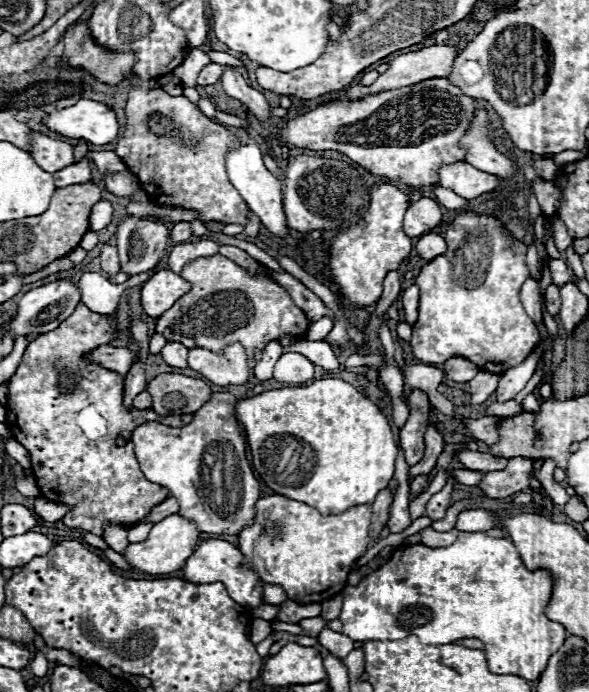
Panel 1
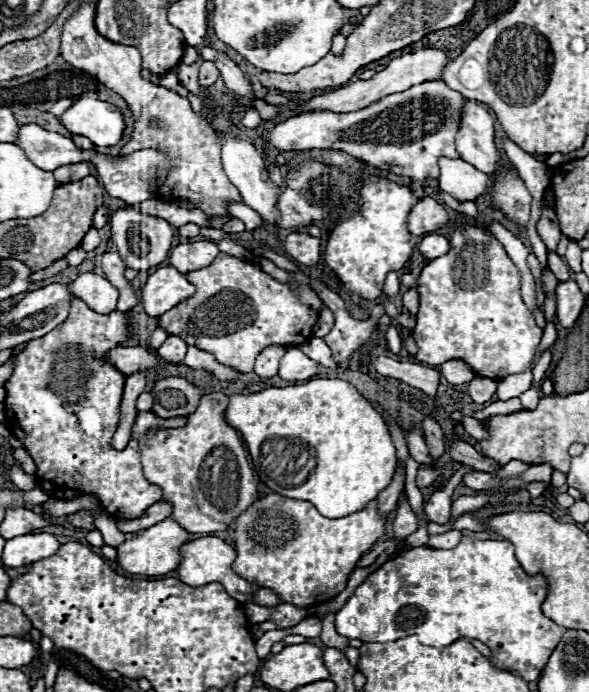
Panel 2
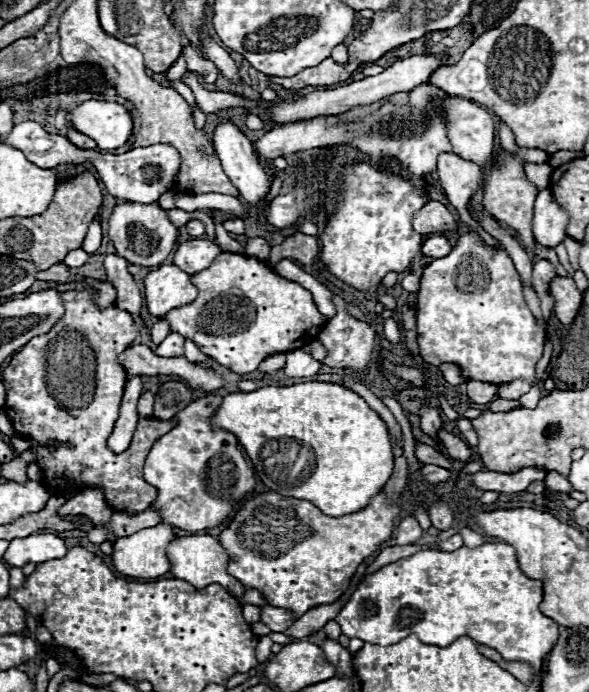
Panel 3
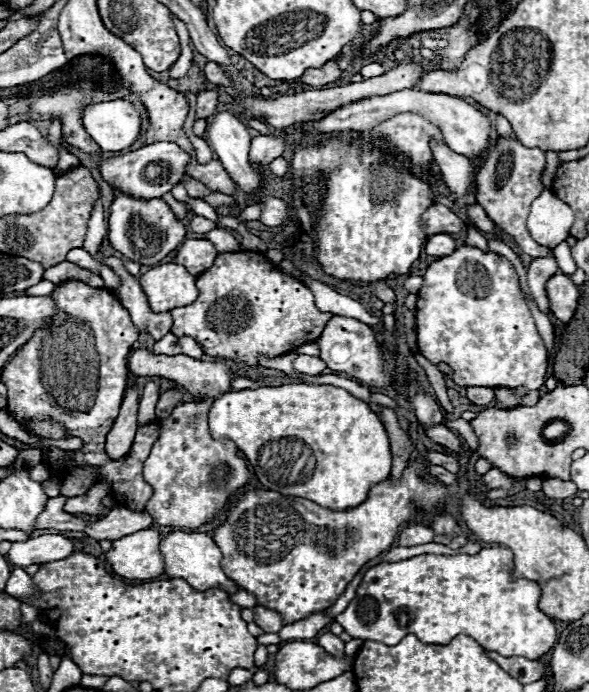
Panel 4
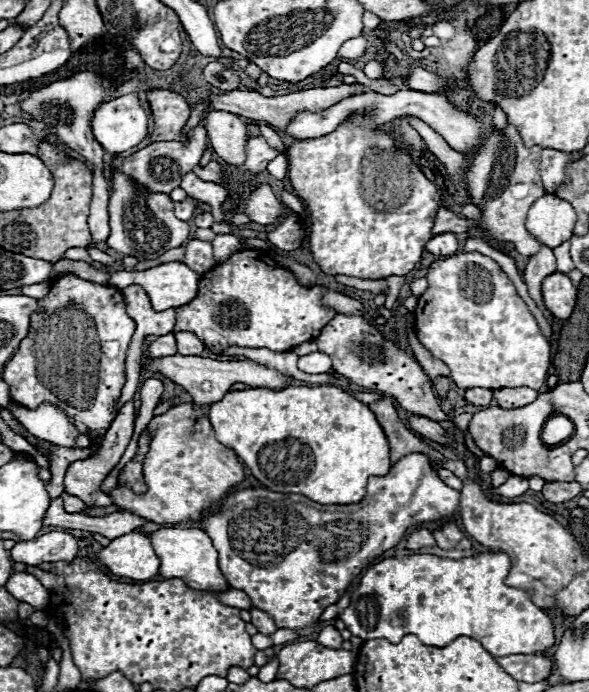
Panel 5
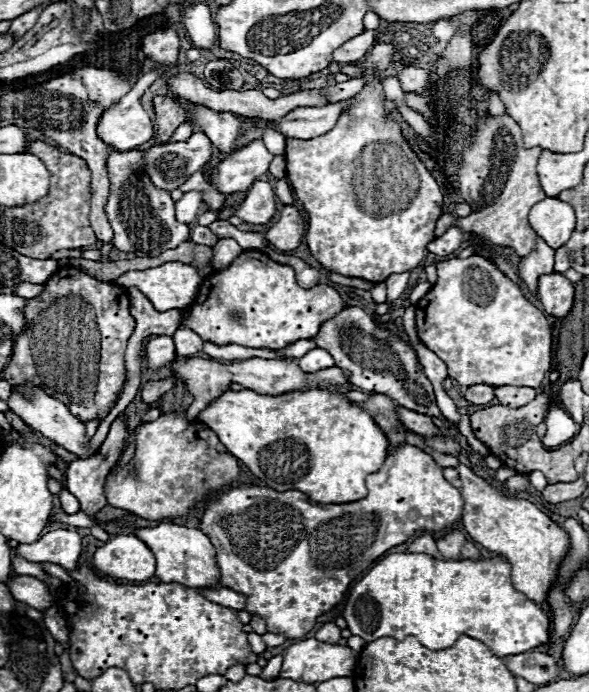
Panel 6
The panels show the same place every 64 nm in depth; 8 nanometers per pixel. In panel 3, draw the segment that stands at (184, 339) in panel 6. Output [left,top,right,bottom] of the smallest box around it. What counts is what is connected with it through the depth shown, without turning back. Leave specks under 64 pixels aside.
[184,340,207,364]

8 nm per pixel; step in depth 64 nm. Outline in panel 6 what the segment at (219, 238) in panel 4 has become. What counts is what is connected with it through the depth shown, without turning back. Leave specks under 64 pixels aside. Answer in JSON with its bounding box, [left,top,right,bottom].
[212,238,244,270]

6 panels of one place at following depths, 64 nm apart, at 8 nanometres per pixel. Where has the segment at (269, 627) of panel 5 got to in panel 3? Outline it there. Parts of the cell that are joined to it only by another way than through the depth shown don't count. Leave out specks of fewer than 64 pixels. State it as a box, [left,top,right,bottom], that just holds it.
[260,606,296,632]

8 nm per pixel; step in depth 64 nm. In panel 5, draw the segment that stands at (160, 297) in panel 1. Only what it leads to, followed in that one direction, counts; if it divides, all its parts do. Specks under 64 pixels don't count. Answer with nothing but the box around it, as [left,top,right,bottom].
[64,248,200,312]

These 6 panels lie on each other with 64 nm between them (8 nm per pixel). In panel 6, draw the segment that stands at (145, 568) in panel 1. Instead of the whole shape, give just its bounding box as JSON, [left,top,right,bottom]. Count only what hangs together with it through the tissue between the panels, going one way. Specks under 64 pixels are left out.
[92,534,156,582]

